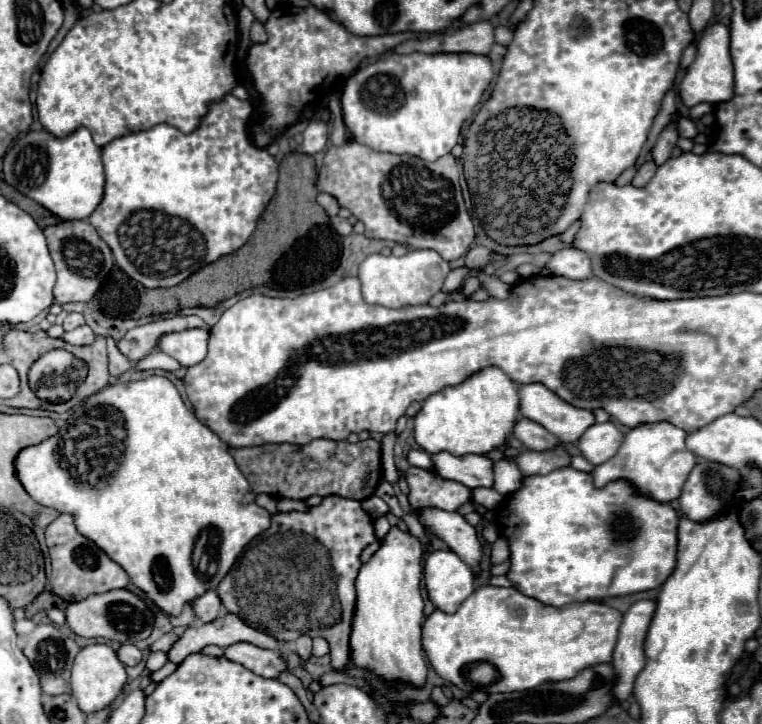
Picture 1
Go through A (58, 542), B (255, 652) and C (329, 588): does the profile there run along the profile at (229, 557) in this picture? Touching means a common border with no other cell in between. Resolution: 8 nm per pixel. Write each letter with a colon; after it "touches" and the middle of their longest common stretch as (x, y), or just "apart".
A: touches (96, 545)
B: apart
C: touches (243, 550)

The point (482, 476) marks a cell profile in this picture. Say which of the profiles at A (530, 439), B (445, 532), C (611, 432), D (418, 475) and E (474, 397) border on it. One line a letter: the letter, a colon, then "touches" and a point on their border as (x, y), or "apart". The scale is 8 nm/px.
A: apart
B: apart
C: apart
D: touches (451, 480)
E: touches (458, 455)

